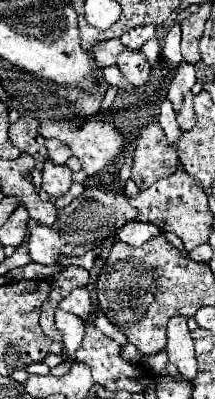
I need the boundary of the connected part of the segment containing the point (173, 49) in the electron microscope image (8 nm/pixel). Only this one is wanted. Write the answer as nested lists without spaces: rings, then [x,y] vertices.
[[[174,25],[166,39],[164,39],[164,57],[170,59],[172,63],[180,63],[182,55],[180,55],[180,25]]]

